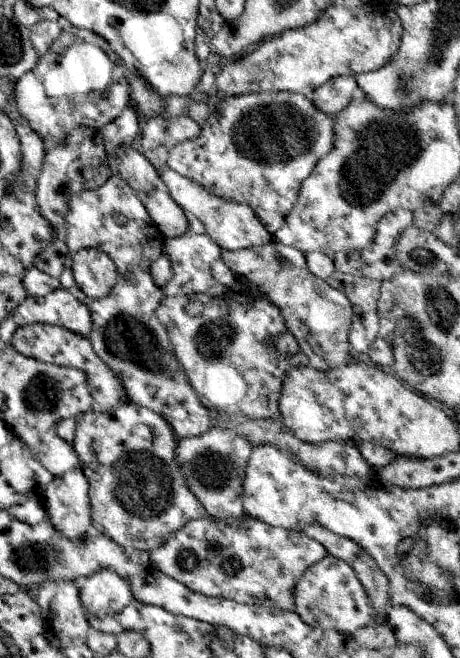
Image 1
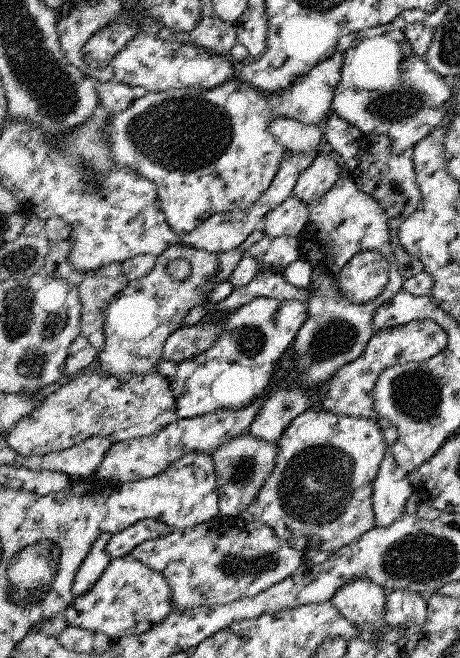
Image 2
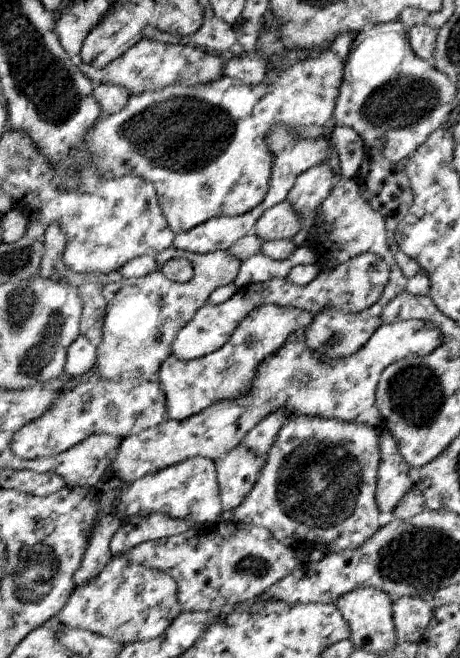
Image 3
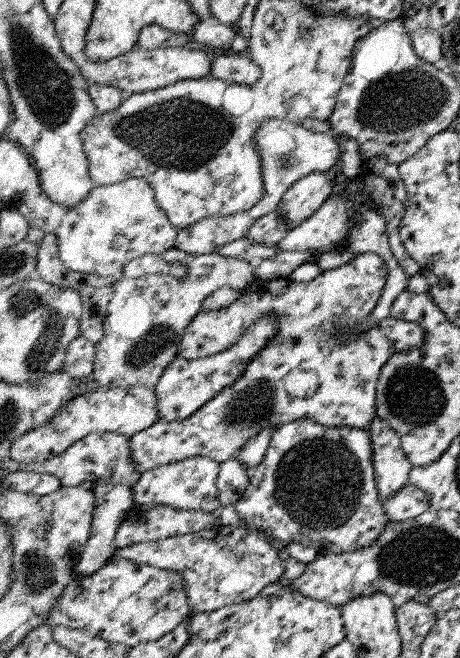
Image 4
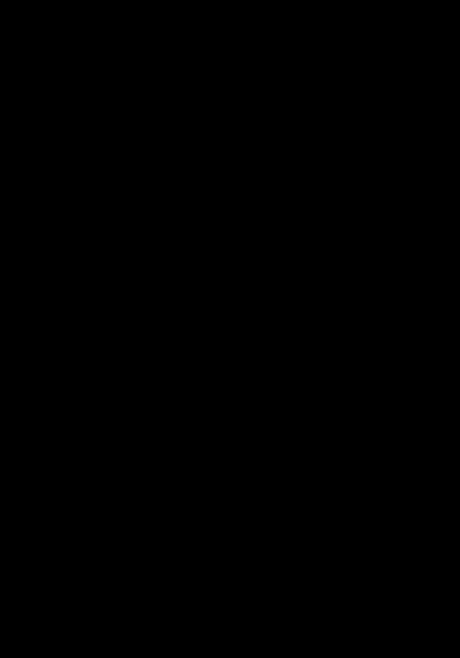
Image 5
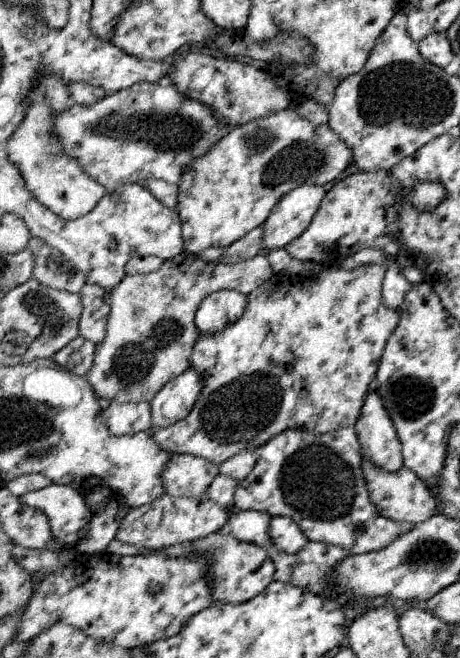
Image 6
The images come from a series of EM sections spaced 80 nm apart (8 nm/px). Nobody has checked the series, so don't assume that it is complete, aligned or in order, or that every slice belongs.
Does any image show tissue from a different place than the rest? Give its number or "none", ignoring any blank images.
none

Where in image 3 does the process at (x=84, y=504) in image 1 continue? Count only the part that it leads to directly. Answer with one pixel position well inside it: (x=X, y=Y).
(x=394, y=481)

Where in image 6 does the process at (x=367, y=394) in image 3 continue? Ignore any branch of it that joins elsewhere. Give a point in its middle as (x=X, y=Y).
(x=303, y=355)

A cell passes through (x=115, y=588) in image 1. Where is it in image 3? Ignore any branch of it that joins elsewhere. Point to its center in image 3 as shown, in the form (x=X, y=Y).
(x=367, y=611)

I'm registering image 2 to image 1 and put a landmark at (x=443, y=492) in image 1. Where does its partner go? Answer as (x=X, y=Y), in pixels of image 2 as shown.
(x=16, y=492)

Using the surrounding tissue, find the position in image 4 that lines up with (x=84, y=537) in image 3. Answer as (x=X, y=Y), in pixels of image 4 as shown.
(x=84, y=537)

